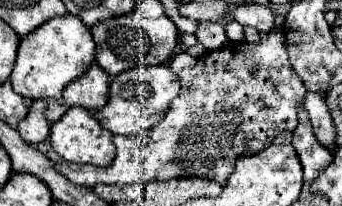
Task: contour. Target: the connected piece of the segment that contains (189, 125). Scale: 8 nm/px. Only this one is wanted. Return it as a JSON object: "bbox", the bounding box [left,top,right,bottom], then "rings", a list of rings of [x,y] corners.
{"bbox":[53,28,307,186],"rings":[[[277,28],[269,32],[265,40],[259,44],[249,42],[235,42],[229,46],[223,46],[219,50],[205,52],[197,66],[185,68],[179,72],[181,80],[181,92],[171,102],[171,108],[167,116],[157,122],[153,128],[149,128],[143,134],[137,136],[115,136],[117,154],[111,166],[99,168],[91,164],[69,164],[69,162],[53,162],[53,168],[67,176],[73,184],[83,186],[97,186],[97,184],[147,184],[153,180],[171,180],[181,176],[195,176],[195,178],[209,178],[215,182],[225,184],[229,174],[233,172],[235,160],[247,152],[249,144],[259,136],[261,122],[269,122],[269,142],[279,136],[279,132],[293,132],[297,128],[297,112],[303,106],[303,96],[307,94],[303,82],[291,68],[291,62],[287,58],[287,50],[283,46],[283,32]]]}

